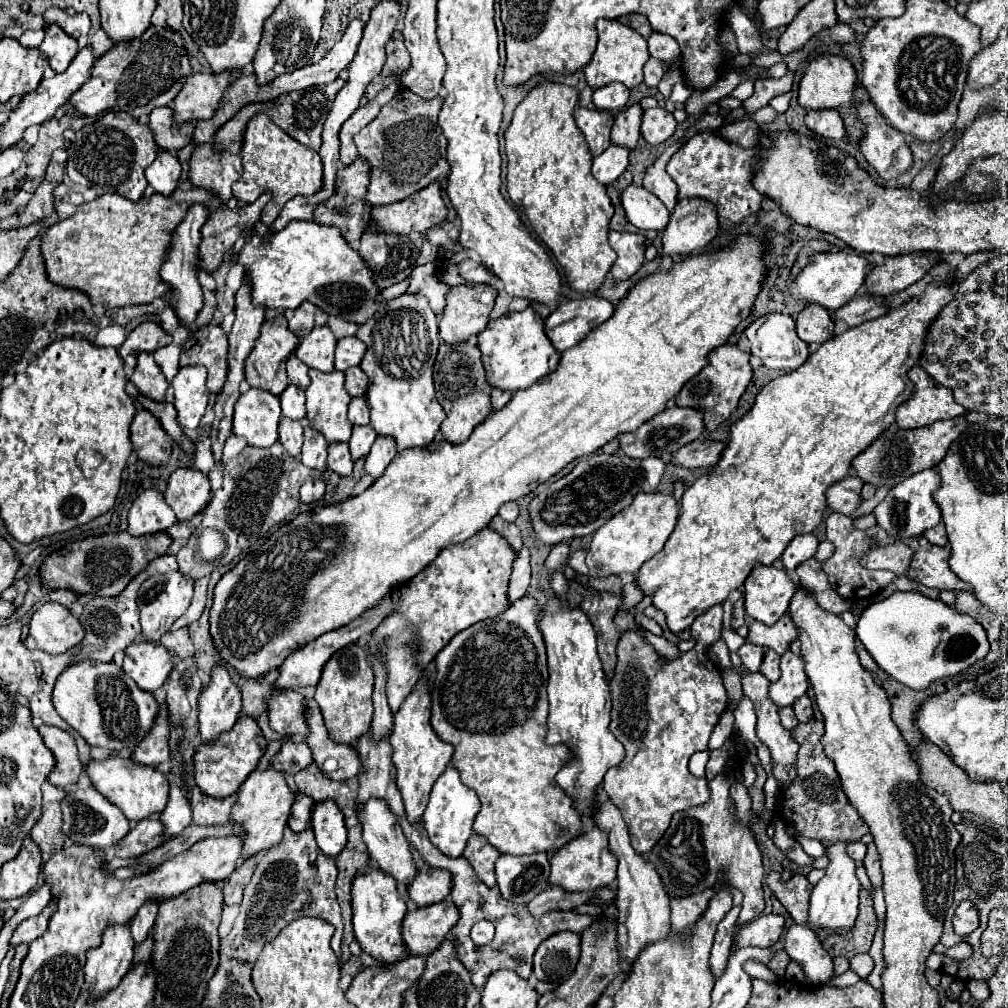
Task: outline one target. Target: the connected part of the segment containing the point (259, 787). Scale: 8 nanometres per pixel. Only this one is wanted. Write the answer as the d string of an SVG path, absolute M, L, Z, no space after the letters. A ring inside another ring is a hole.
M267 768L261 772L255 770L241 784L241 788L237 792L237 802L233 804L231 824L239 824L243 828L243 832L239 834L243 838L243 852L241 852L243 860L249 856L255 856L259 852L267 852L269 848L275 848L281 842L293 800L295 800L295 794L287 786L285 774L277 772L275 768Z

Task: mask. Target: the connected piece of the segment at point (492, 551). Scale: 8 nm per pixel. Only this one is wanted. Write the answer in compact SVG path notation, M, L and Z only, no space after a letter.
M483 528L481 532L477 532L473 538L461 542L461 544L453 544L443 548L443 552L423 570L419 572L415 578L411 578L405 586L401 586L401 604L399 608L395 608L389 616L385 616L385 620L375 628L375 632L371 634L369 642L367 642L367 652L369 656L377 656L381 658L381 662L387 668L387 676L389 676L389 654L393 652L407 652L411 650L411 656L403 654L403 656L393 656L393 674L391 674L391 682L387 682L387 700L393 712L399 710L401 702L409 696L409 692L413 690L413 686L417 684L417 680L421 678L423 670L427 668L427 664L437 656L437 652L461 630L469 628L471 624L477 624L485 618L495 618L497 614L501 614L503 610L507 610L511 606L509 598L507 598L507 584L509 584L509 576L511 576L511 566L515 560L515 550L509 546L509 542L495 530L491 528Z

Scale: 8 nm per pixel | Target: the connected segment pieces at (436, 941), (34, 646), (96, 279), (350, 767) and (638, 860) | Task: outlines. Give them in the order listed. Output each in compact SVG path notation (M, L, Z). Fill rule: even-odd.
M437 902L417 908L403 918L403 940L411 954L429 956L457 924L459 912L453 902Z
M47 602L31 616L25 646L29 650L63 654L77 646L83 638L85 630L81 622L69 612L69 608L57 602Z
M177 188L169 198L153 194L139 202L129 202L119 194L105 194L83 202L71 218L49 226L41 234L41 256L49 282L81 290L89 296L91 304L99 302L105 308L153 302L169 292L167 284L161 284L159 268L171 232L185 218L187 208L197 202L209 204L211 208L215 206L213 194L203 188Z
M307 706L309 734L305 738L313 752L313 762L331 780L349 780L361 772L361 760L357 752L347 744L337 744L329 738L325 722L317 706Z
M599 800L597 814L593 816L595 824L609 832L609 846L619 860L617 866L617 950L619 950L619 966L625 976L629 976L633 962L637 960L639 952L653 942L665 940L671 932L669 926L669 896L657 876L653 864L649 864L641 854L631 848L627 826L621 818L621 812L613 806L611 800Z

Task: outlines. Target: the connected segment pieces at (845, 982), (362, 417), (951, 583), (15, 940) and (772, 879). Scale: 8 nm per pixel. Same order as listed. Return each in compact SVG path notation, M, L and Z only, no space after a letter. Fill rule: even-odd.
M847 970L847 972L843 972L841 976L831 978L829 984L831 984L831 986L841 986L841 988L843 988L843 986L853 986L853 984L857 984L859 980L861 980L861 978L859 978L853 970Z
M353 398L351 404L349 404L349 420L351 424L369 424L369 408L367 408L367 402L365 398Z
M923 536L911 538L911 540L903 540L905 544L909 544L915 552L913 562L909 566L909 576L917 582L921 582L923 586L929 588L937 588L937 590L951 590L951 592L961 592L961 590L969 590L973 592L973 588L965 582L961 582L961 578L957 578L949 564L949 548L941 548L941 546L933 546L929 544Z
M49 902L49 906L35 918L29 918L29 920L23 920L17 930L13 932L13 938L11 938L11 944L17 946L21 942L31 942L33 938L39 938L45 930L47 930L47 924L49 924L49 916L55 912L55 906L53 902Z
M769 872L765 876L767 886L775 894L775 898L785 906L791 918L799 924L807 924L807 910L809 910L809 896L813 886L803 874L793 874L787 882L781 880L779 872Z

